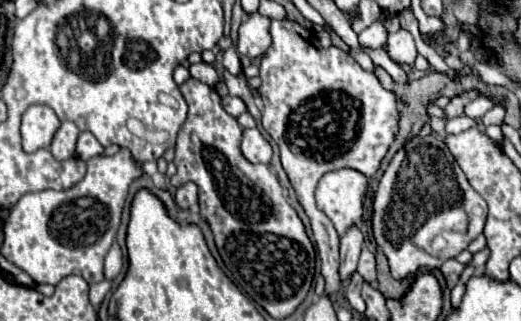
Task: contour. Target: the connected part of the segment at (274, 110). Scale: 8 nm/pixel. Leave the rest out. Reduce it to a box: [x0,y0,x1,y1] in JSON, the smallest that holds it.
[257,21,399,299]

